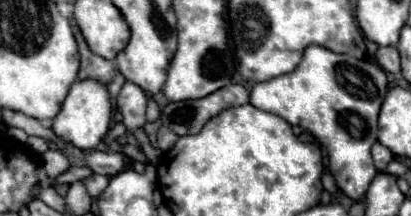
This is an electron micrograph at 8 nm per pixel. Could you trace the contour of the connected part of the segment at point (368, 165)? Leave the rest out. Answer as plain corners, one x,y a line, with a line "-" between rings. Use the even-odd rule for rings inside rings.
307,46
299,66
251,90
251,104
301,126
327,148
329,168
337,186
353,200
363,200
377,168
369,148
377,142
377,116
387,94
385,72
365,60
335,54
323,46

